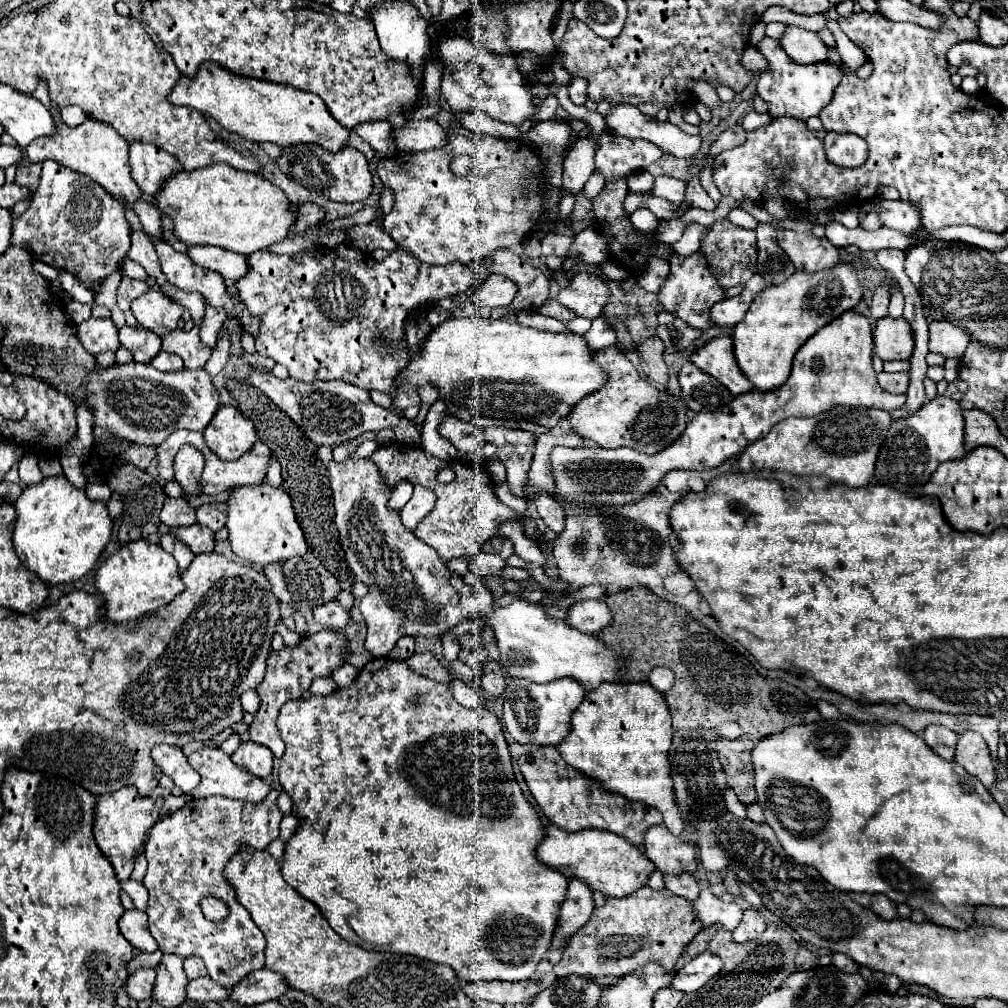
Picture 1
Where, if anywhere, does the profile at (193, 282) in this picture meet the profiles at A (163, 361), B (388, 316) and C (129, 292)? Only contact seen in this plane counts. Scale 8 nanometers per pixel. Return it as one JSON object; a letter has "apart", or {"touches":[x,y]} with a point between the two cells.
{"A":"apart","B":{"touches":[252,314]},"C":"apart"}

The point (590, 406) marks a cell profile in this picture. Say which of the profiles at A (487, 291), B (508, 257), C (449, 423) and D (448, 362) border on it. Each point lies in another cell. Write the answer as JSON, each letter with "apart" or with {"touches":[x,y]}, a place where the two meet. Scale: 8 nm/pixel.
{"A":"apart","B":"apart","C":"apart","D":{"touches":[598,389]}}

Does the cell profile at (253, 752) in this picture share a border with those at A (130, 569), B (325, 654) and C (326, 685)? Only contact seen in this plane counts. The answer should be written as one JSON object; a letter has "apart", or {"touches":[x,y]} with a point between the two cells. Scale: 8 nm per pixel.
{"A":"apart","B":{"touches":[264,746]},"C":"apart"}

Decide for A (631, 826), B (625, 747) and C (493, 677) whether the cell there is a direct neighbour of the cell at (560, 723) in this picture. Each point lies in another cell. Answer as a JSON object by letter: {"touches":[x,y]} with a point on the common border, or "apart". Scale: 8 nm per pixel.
{"A":{"touches":[545,745]},"B":{"touches":[571,720]},"C":{"touches":[505,687]}}

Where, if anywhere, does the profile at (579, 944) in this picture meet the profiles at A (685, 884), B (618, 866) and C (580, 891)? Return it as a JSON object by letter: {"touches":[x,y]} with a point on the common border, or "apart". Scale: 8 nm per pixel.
{"A":{"touches":[678,895]},"B":{"touches":[627,895]},"C":{"touches":[583,924]}}

